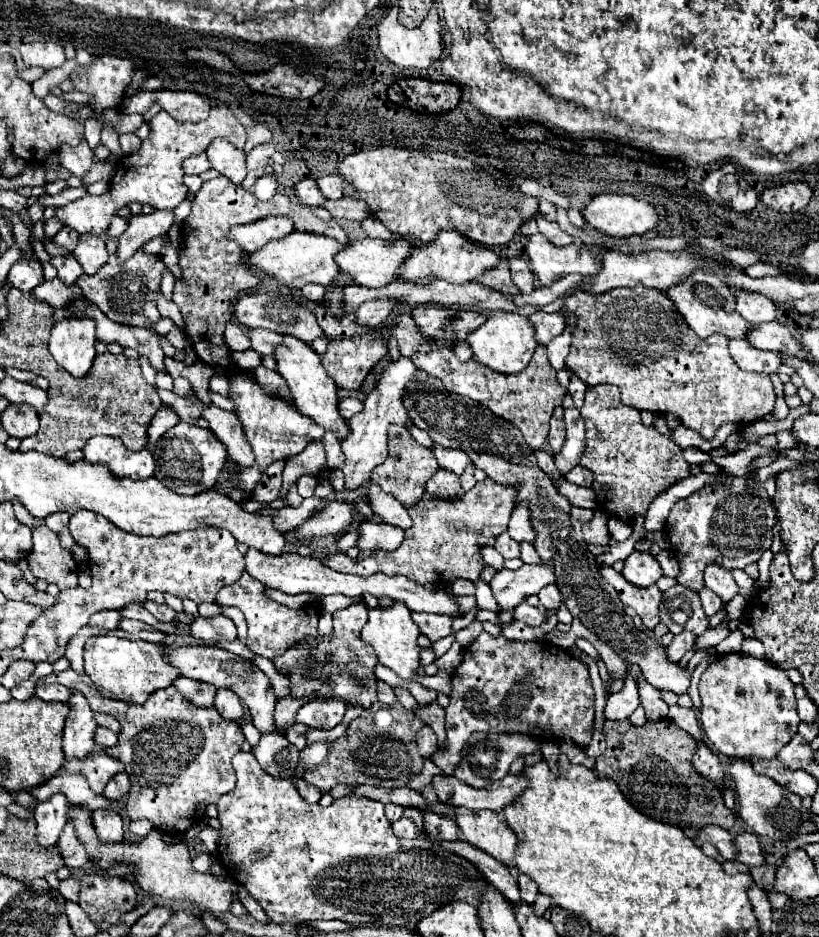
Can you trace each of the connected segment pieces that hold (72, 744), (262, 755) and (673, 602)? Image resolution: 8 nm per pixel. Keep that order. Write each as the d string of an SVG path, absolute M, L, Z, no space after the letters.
M69 688L71 698L67 700L69 706L69 716L65 720L65 734L63 734L63 752L65 758L85 758L95 742L93 742L93 734L97 728L97 722L93 718L93 712L87 704L87 700L79 694L79 690Z
M261 734L257 746L251 748L251 754L275 778L293 778L299 750L283 734Z
M677 584L663 592L661 620L669 626L669 632L679 634L683 630L693 630L697 636L709 628L709 618L701 608L699 594Z

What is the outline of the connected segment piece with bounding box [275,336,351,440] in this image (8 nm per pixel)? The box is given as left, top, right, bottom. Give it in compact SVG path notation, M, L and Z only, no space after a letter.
M283 336L283 344L277 346L275 358L277 358L277 372L283 376L283 380L287 382L287 386L291 390L293 406L303 416L309 416L313 422L317 422L319 426L335 432L339 440L347 438L347 434L351 434L351 428L347 426L347 420L339 414L337 386L335 386L335 382L331 382L331 378L323 370L319 354L315 350L311 350L305 342L301 342L293 336Z

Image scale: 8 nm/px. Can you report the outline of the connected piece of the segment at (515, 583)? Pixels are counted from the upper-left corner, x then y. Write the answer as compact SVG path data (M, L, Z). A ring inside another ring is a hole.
M547 562L523 564L519 570L499 570L489 582L497 604L503 610L515 608L525 596L537 594L547 584L555 584L553 566L547 566Z

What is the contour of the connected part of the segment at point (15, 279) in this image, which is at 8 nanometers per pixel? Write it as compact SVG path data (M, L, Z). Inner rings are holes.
M21 258L7 272L7 282L19 290L33 290L43 282L43 266L35 258L33 260Z

